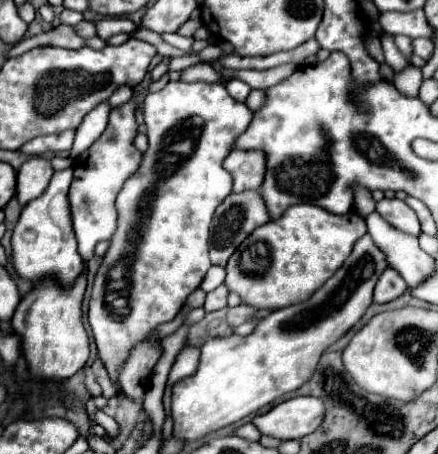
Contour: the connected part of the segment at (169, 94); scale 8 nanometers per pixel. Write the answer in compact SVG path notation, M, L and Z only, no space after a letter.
M169 81L165 89L157 91L157 93L149 93L145 97L145 125L147 125L147 137L149 137L149 149L143 153L143 163L139 167L139 171L123 185L115 207L119 211L119 227L115 237L111 239L111 247L107 251L107 255L103 257L103 263L95 275L95 283L93 283L93 291L91 291L91 301L89 301L89 325L93 329L95 335L95 343L99 349L99 357L109 373L109 379L115 383L117 387L117 395L121 395L121 385L119 385L119 369L121 365L127 361L129 353L135 349L135 345L139 341L143 341L143 337L147 337L159 323L163 321L173 321L175 315L179 313L179 309L183 307L185 299L201 285L205 273L211 267L211 259L209 259L209 227L211 227L211 219L213 213L217 209L217 205L231 193L231 175L223 169L223 161L225 157L231 153L235 139L243 133L243 129L249 127L253 119L253 111L245 105L235 101L227 89L221 83L185 83L185 81Z

